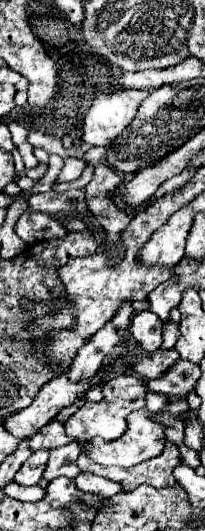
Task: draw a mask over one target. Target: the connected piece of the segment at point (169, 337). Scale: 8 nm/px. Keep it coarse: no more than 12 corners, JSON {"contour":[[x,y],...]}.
{"contour":[[176,322],[164,324],[163,349],[174,348],[180,326]]}

